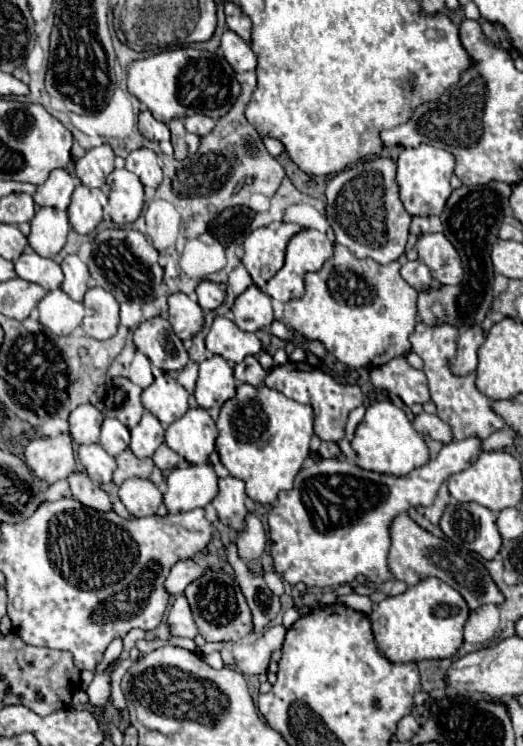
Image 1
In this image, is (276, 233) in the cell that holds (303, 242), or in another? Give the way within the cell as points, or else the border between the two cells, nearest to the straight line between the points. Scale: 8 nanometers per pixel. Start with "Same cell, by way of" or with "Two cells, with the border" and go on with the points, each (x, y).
Two cells, with the border (264, 290), (267, 282), (284, 266), (286, 249), (291, 238), (304, 229)

